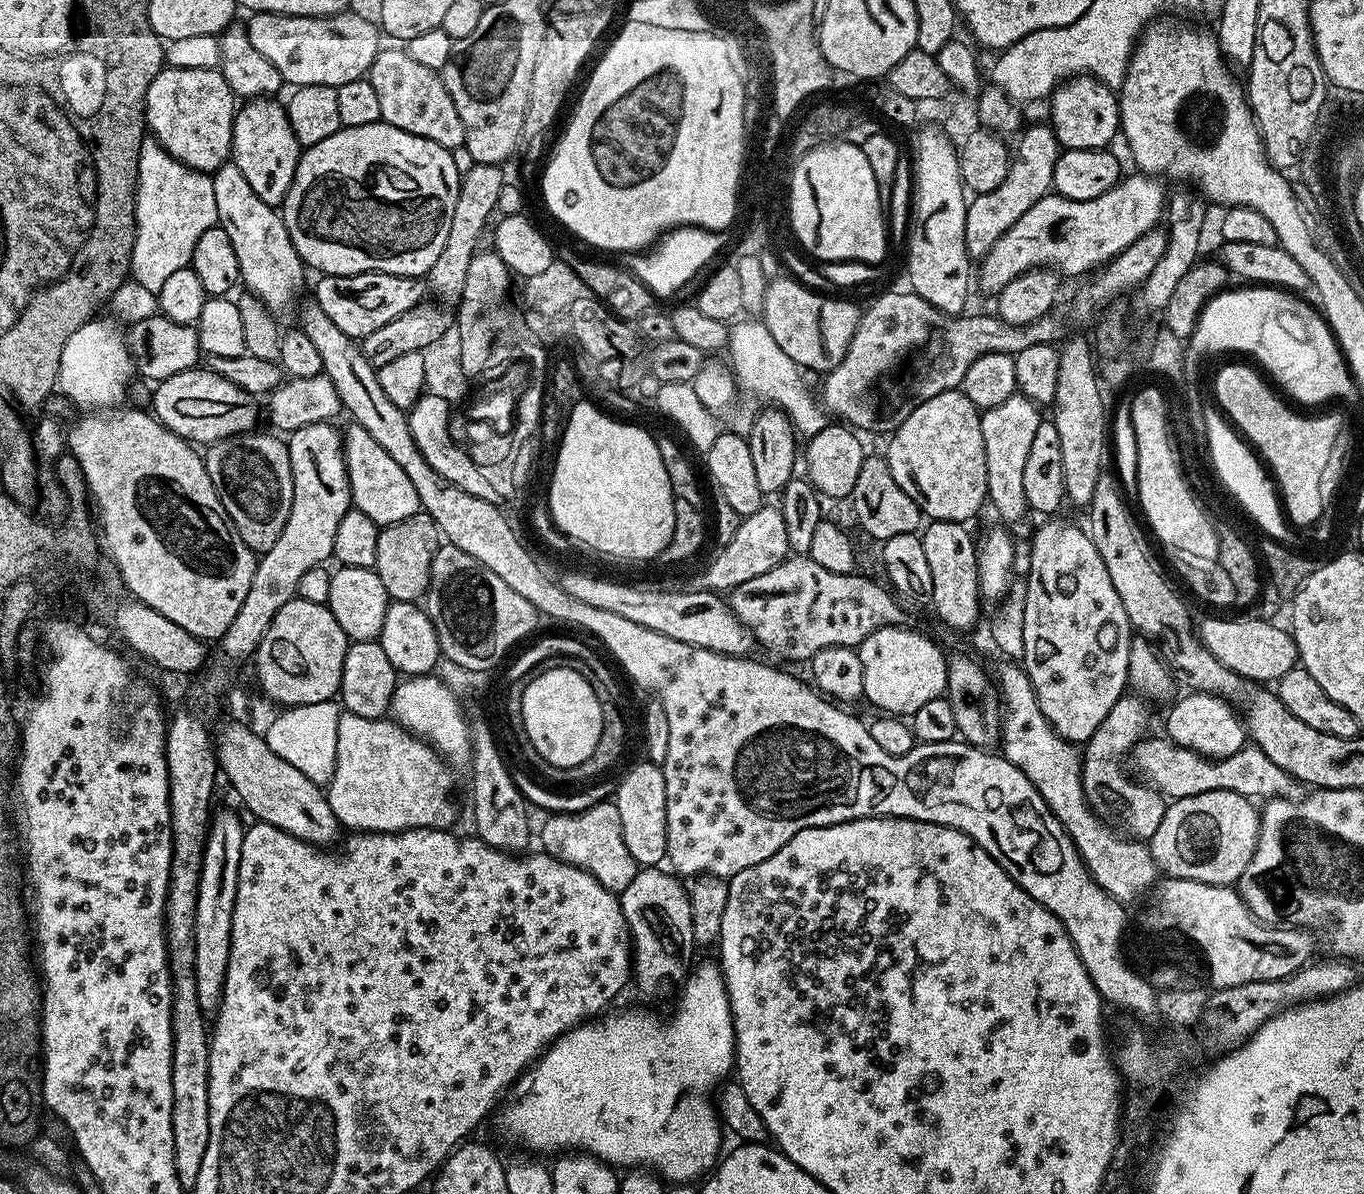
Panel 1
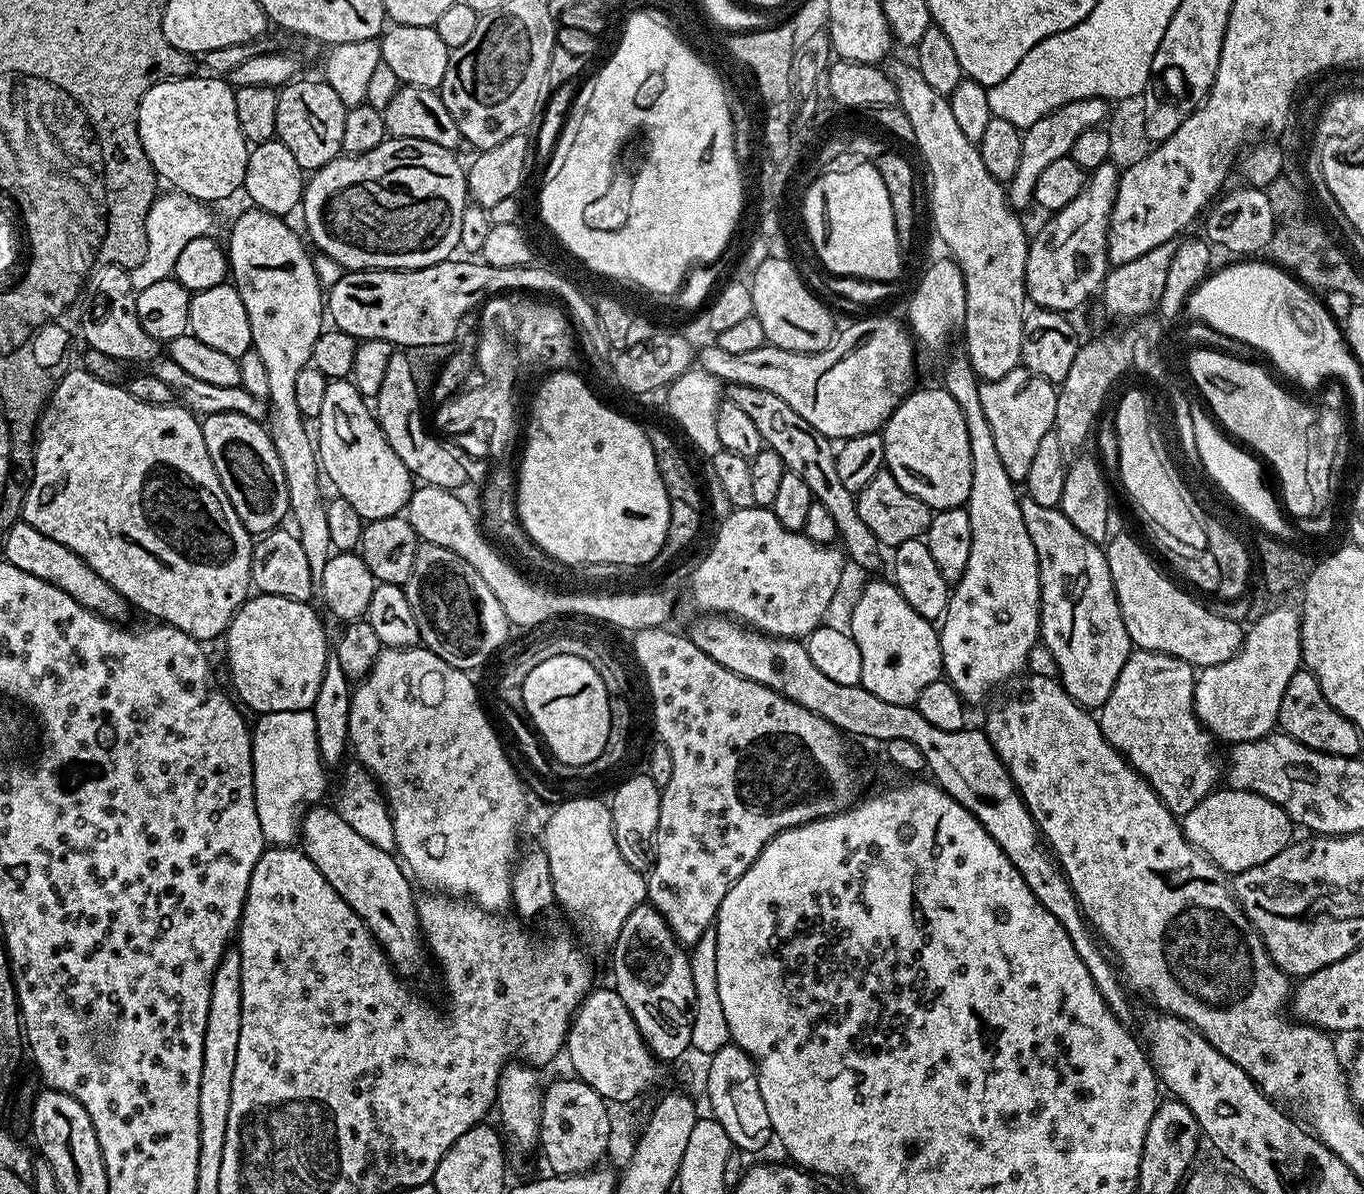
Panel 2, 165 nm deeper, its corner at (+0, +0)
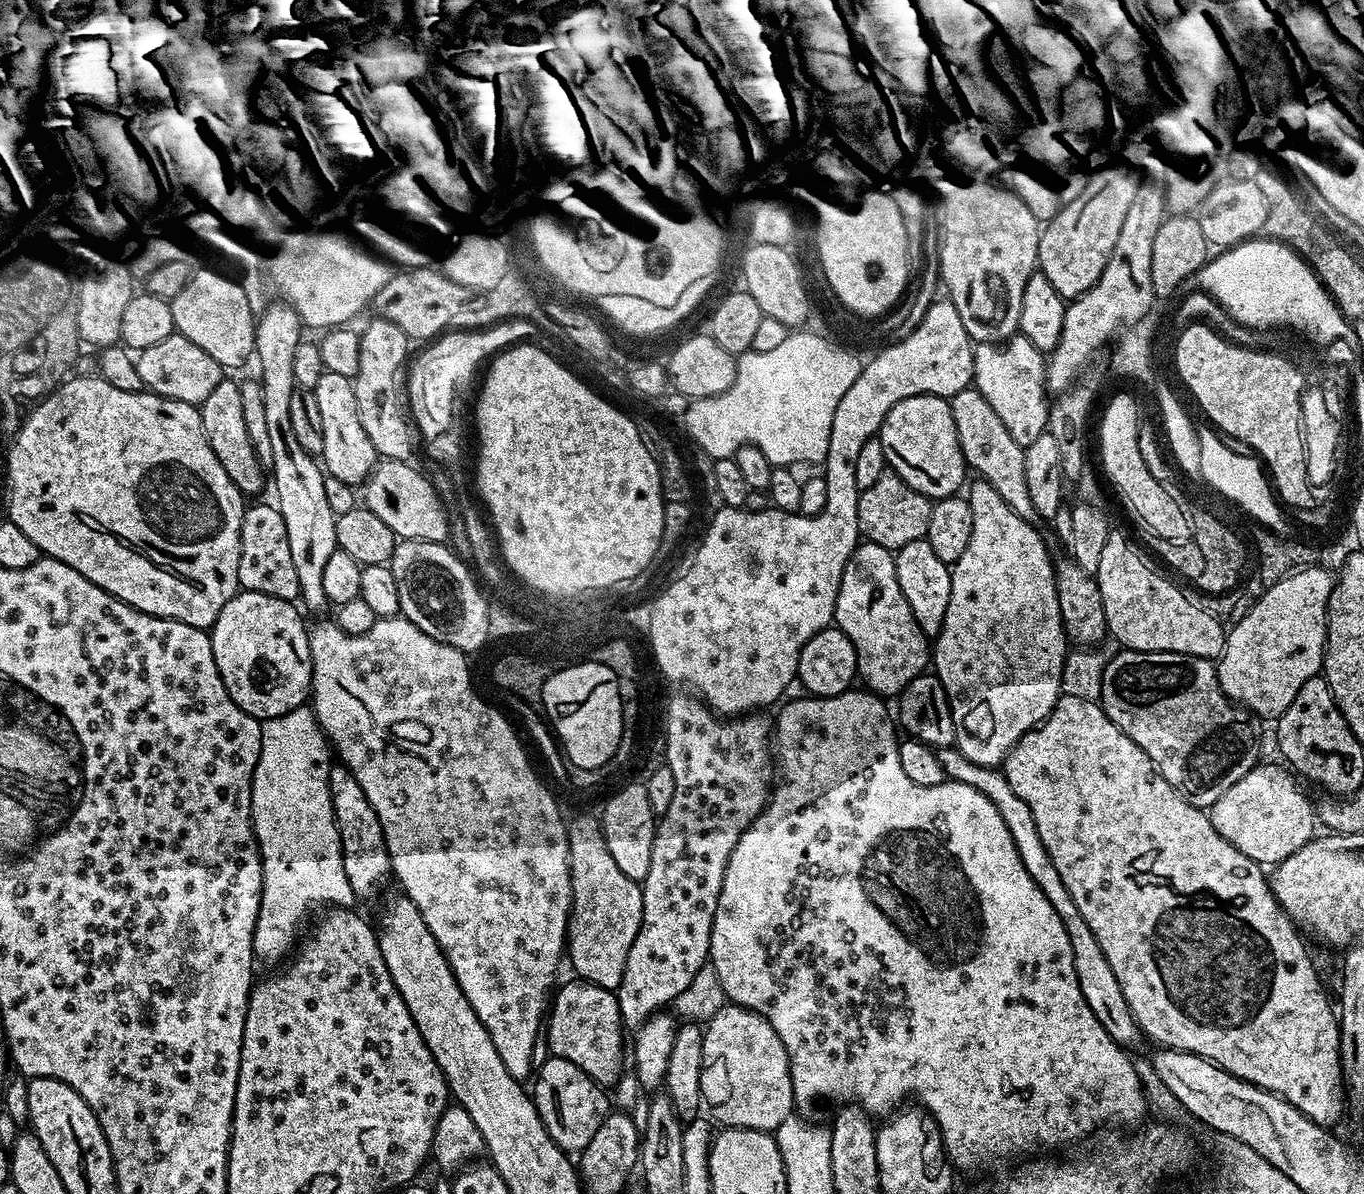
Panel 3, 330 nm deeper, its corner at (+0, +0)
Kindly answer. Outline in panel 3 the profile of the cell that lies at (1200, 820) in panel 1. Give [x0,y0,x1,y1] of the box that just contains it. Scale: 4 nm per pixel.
[1207,763,1318,866]

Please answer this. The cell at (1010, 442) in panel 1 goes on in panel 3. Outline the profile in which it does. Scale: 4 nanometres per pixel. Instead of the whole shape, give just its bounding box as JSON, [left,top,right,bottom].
[972,334,1050,449]

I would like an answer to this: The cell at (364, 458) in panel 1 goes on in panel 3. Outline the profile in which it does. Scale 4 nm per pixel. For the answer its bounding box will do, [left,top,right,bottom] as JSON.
[311,371,378,486]

